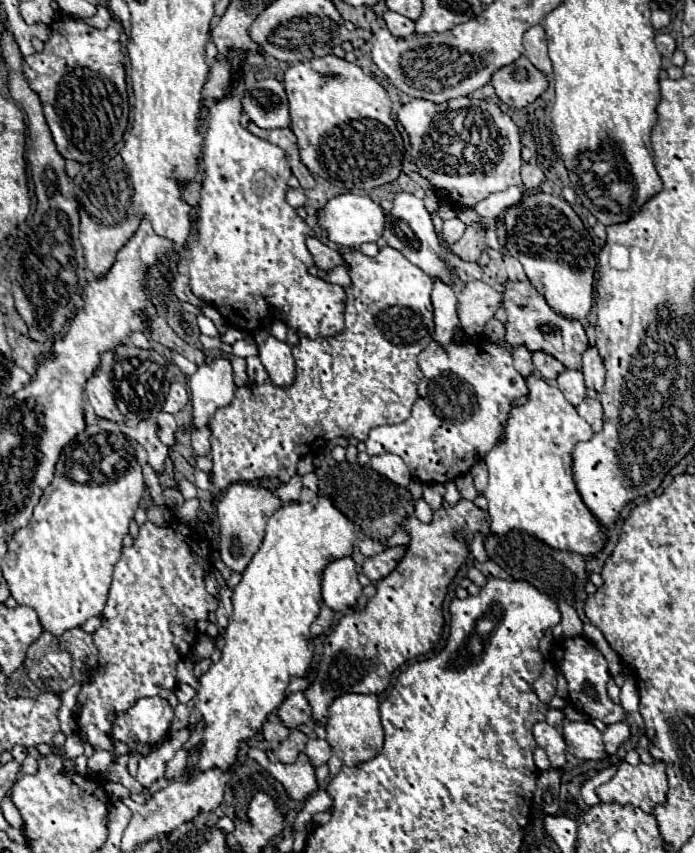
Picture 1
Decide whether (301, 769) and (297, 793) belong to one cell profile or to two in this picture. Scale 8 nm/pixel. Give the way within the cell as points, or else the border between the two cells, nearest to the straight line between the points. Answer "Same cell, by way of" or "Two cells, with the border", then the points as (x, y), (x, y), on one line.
Same cell, by way of (304, 782)

